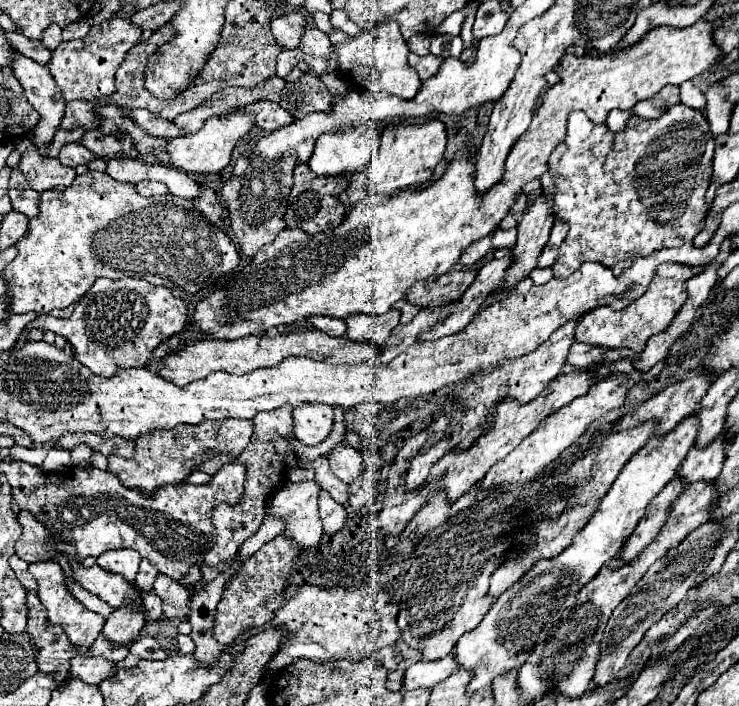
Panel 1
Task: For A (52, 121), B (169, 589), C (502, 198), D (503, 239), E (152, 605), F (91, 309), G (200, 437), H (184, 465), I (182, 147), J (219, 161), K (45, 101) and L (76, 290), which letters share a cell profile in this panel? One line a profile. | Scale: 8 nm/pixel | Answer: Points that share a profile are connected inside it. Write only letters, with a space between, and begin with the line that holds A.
A K
B
C
D
E
F
G H
I J
L

